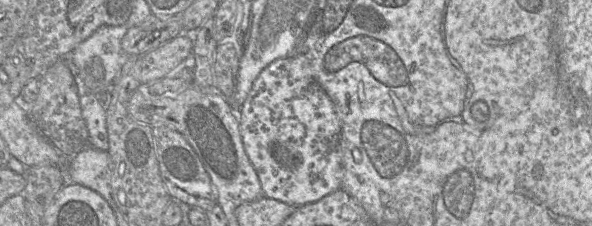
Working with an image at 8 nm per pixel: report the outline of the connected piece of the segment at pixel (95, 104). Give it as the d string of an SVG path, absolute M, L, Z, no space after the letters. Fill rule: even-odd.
M83 93L80 96L82 116L89 133L89 145L102 151L108 151L108 130L106 109L94 93Z

